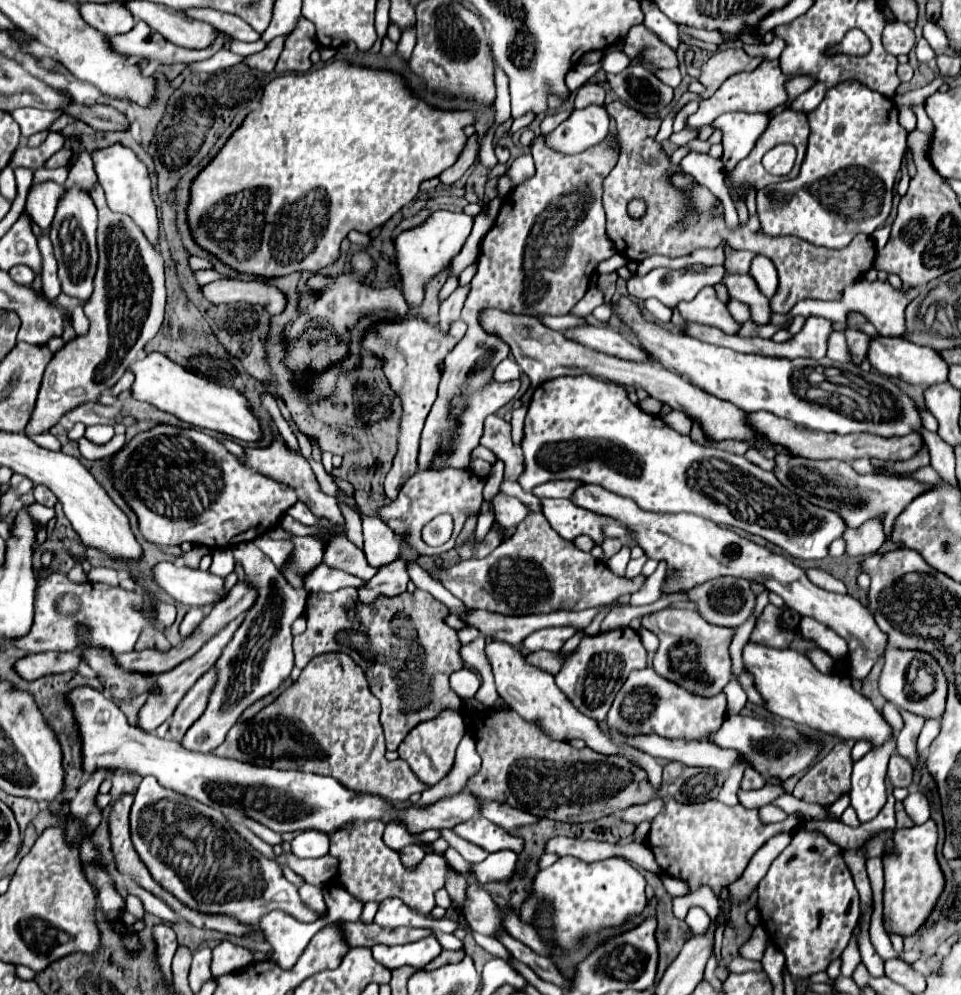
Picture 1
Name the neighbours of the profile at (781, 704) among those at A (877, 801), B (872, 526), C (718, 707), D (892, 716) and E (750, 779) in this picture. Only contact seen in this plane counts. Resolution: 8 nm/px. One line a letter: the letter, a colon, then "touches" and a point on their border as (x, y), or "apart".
A: touches (882, 745)
B: apart
C: apart
D: touches (889, 723)
E: apart

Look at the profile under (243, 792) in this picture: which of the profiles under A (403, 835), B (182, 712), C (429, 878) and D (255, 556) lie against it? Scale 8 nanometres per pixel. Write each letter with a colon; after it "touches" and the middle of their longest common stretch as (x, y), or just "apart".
A: touches (410, 828)
B: touches (173, 740)
C: touches (358, 821)
D: touches (193, 750)

